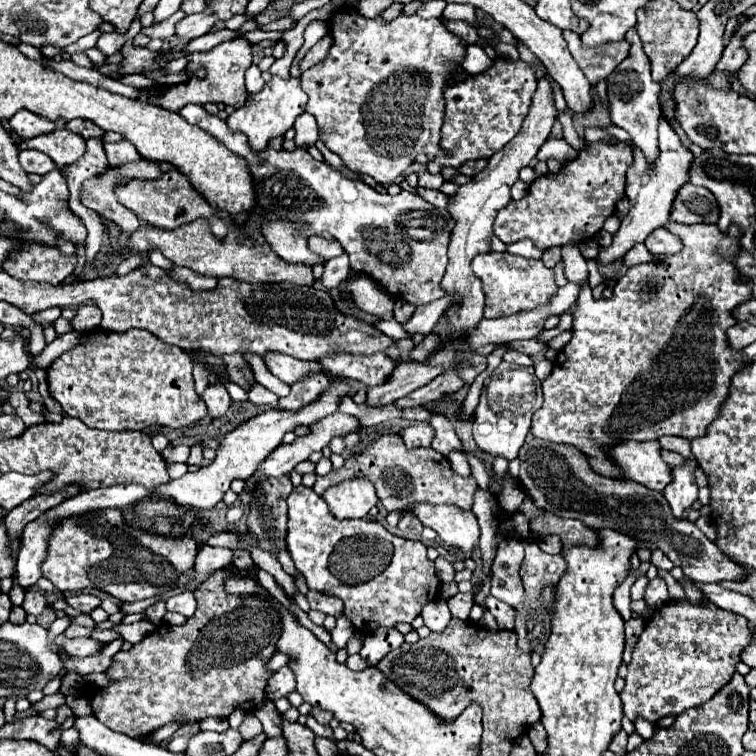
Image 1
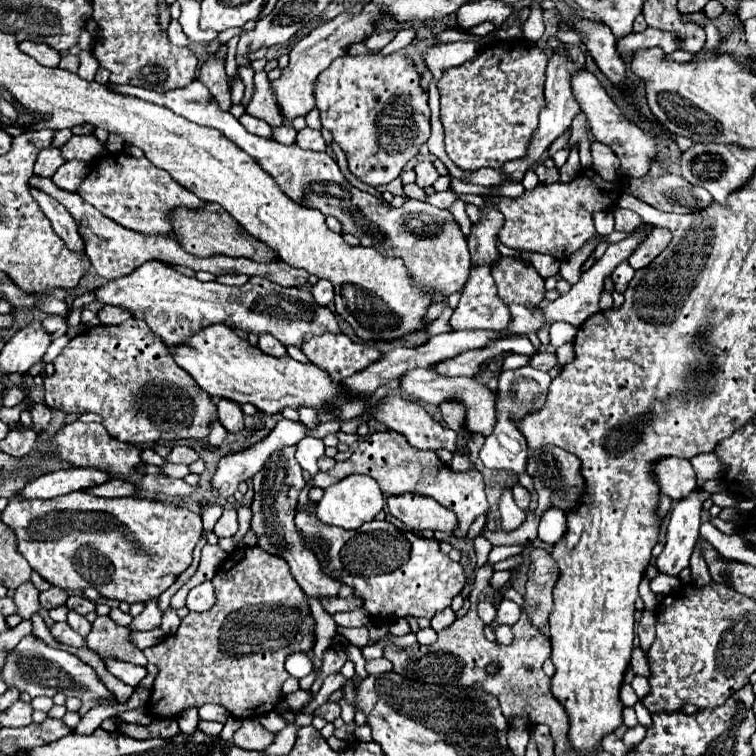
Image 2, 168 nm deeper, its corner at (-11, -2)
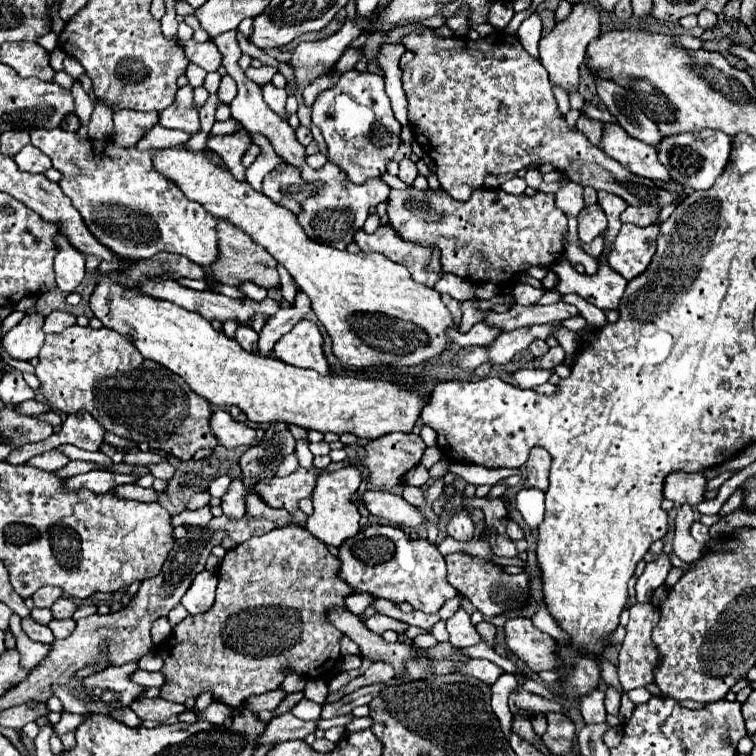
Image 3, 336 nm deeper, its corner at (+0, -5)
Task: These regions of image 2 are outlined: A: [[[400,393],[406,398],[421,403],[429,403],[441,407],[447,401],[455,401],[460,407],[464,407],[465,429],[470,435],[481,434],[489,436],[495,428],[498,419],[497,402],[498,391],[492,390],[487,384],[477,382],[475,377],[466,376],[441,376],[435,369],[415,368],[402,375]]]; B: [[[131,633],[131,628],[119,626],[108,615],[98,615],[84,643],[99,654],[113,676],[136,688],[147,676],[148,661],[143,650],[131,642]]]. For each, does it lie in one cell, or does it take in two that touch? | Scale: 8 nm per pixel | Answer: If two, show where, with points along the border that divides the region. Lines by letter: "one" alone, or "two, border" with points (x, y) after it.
A: one
B: two, border (104, 661), (108, 658), (113, 658), (145, 666)

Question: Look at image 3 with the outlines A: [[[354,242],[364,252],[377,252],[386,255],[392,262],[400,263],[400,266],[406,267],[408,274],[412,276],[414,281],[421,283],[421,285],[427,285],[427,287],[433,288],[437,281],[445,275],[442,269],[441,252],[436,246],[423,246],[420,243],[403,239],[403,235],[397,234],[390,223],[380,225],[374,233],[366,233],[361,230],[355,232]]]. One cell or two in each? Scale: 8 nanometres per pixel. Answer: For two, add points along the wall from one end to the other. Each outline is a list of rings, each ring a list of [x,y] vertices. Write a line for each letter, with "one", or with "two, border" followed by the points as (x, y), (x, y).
A: one

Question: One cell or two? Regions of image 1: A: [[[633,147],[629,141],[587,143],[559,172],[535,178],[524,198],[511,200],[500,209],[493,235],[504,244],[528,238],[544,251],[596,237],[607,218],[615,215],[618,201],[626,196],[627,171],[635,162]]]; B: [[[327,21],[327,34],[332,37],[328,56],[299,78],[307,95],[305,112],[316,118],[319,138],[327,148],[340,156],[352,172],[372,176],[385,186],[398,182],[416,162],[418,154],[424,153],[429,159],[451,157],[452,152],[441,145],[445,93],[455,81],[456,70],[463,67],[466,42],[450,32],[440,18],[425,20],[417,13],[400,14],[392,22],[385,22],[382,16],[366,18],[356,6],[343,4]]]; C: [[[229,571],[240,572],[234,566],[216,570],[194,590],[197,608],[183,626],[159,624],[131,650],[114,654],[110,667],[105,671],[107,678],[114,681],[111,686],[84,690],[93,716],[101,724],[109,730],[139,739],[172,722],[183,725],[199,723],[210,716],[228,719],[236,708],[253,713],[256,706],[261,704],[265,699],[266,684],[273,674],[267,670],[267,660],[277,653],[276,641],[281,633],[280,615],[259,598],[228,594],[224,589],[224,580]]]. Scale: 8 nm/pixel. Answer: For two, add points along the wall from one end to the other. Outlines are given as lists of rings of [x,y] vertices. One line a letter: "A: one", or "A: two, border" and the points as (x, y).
A: one
B: one
C: one

